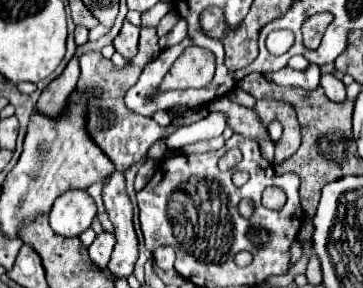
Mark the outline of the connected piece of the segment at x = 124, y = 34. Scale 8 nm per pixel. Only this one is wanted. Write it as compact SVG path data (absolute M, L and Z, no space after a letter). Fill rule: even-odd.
M125 20L119 36L117 36L115 42L113 42L113 46L115 46L115 50L117 50L123 58L131 60L131 58L135 56L135 52L137 52L137 40L139 40L139 28L133 26L133 24L129 24L129 22Z

